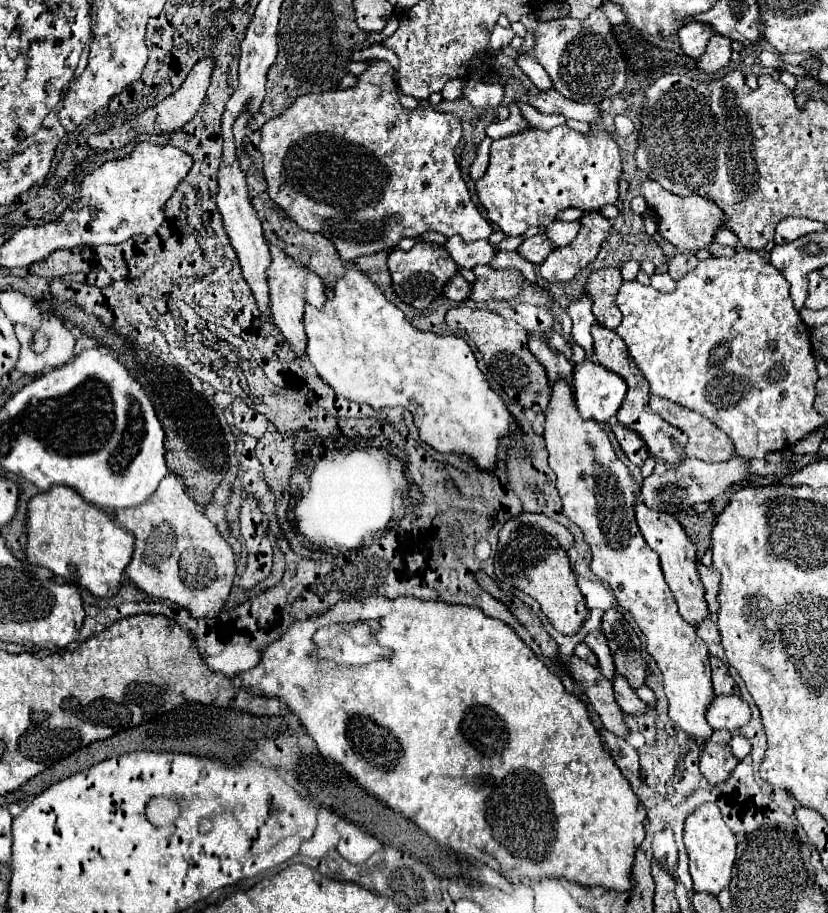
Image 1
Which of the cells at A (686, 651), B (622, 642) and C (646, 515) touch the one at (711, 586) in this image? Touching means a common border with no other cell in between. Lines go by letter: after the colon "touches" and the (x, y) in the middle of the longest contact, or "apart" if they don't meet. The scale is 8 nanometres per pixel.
A: apart
B: apart
C: touches (702, 587)

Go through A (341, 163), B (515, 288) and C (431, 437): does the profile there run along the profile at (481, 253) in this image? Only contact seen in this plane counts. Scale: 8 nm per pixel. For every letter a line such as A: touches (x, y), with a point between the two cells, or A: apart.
A: touches (465, 240)
B: touches (480, 264)
C: apart

